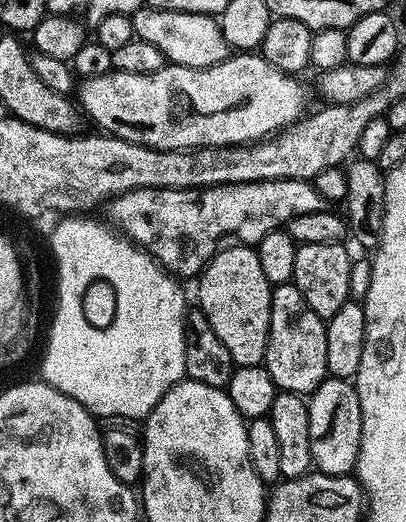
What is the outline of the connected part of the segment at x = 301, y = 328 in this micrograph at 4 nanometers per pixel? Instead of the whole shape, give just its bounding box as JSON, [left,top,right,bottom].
[264,283,327,395]

